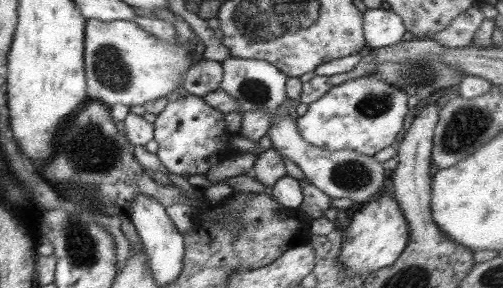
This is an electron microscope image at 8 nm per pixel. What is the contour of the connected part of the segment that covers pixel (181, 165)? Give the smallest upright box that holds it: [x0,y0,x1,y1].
[153,95,234,177]

